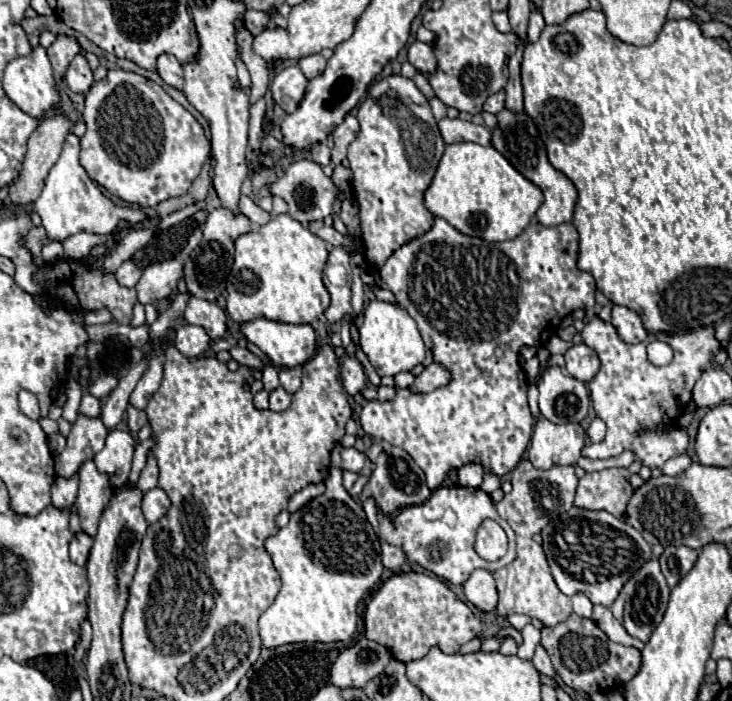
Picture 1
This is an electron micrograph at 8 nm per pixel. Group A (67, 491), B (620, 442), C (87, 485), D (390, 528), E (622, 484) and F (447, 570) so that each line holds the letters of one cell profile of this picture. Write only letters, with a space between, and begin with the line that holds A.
A
B
C
D F
E

